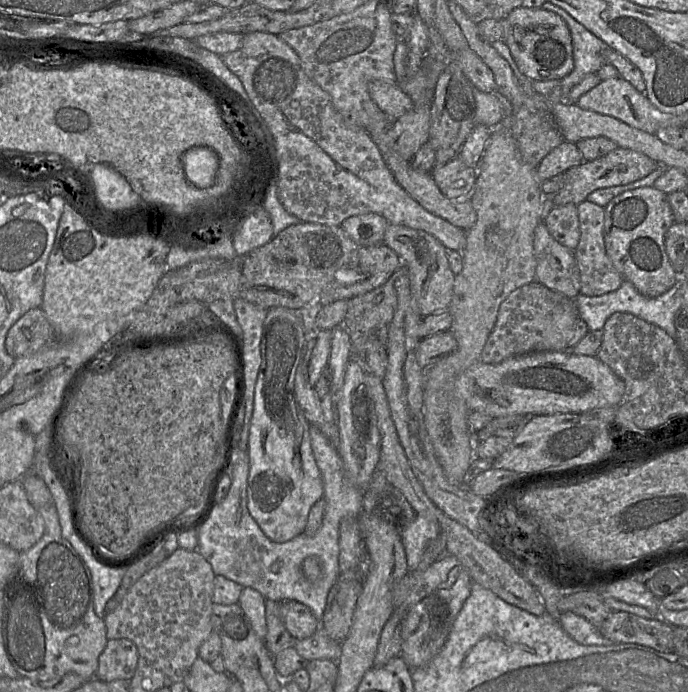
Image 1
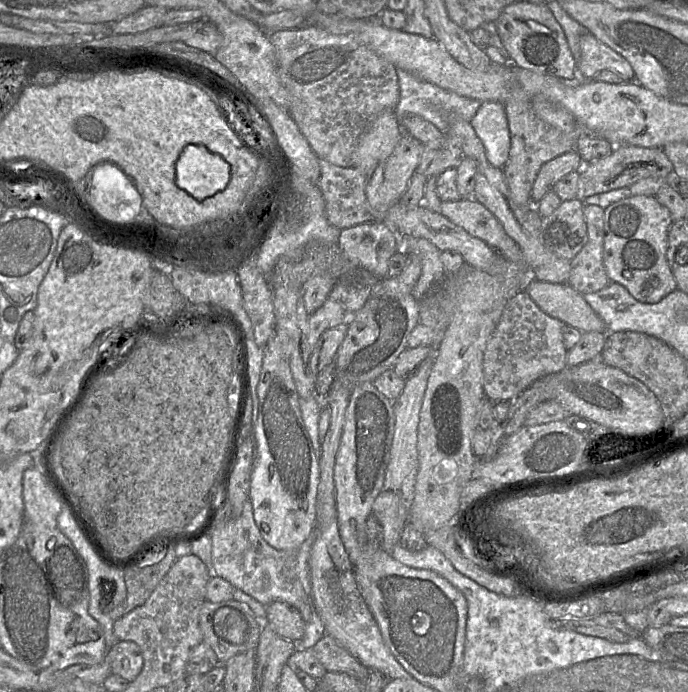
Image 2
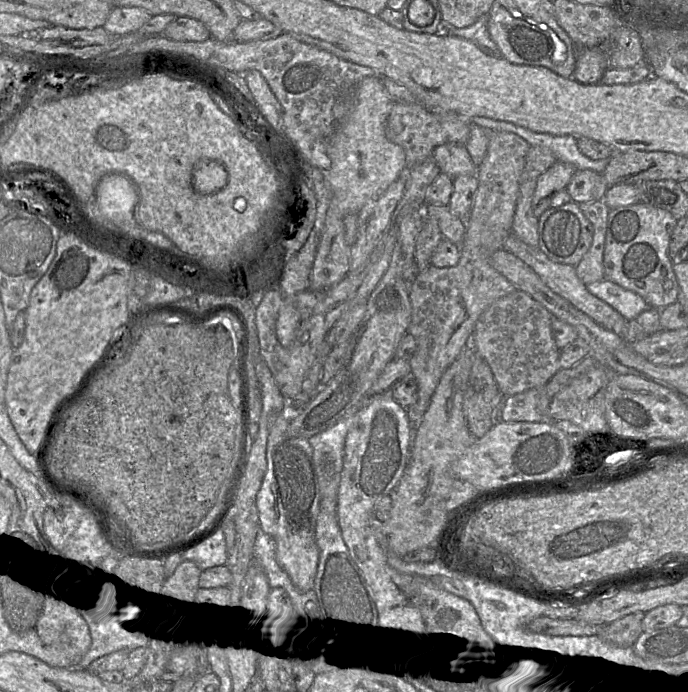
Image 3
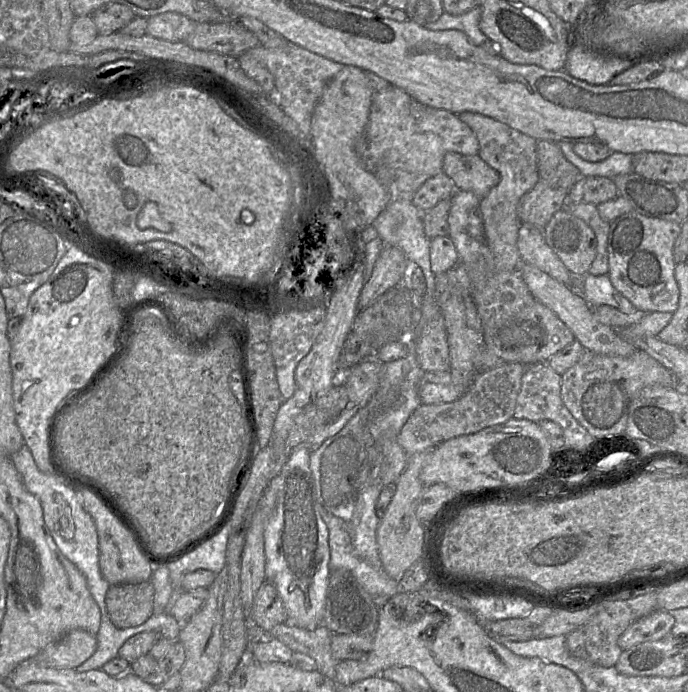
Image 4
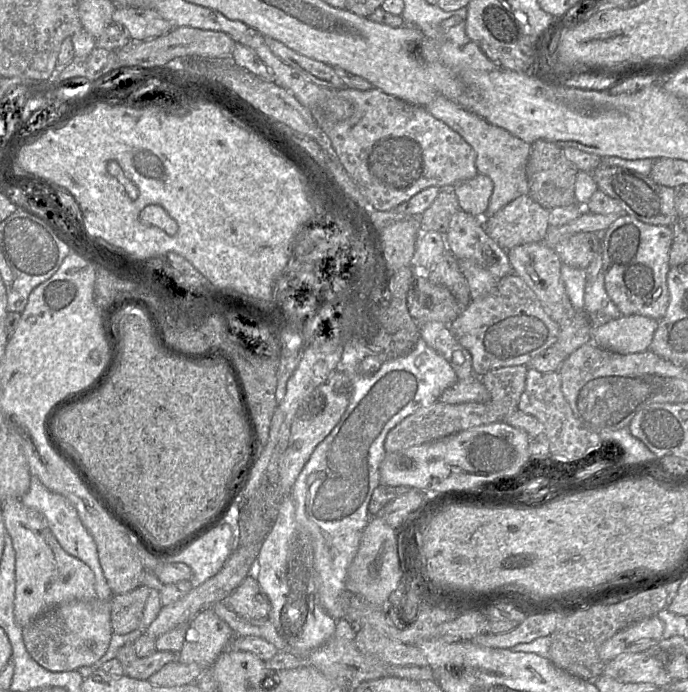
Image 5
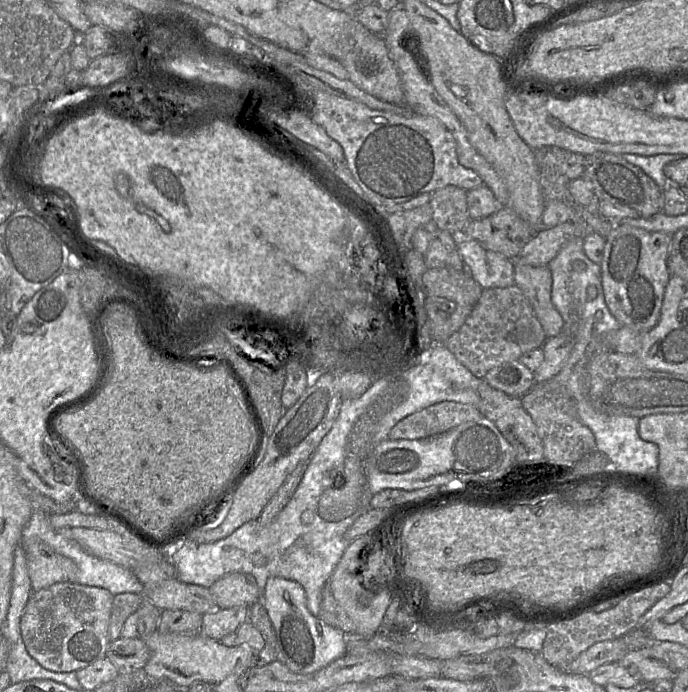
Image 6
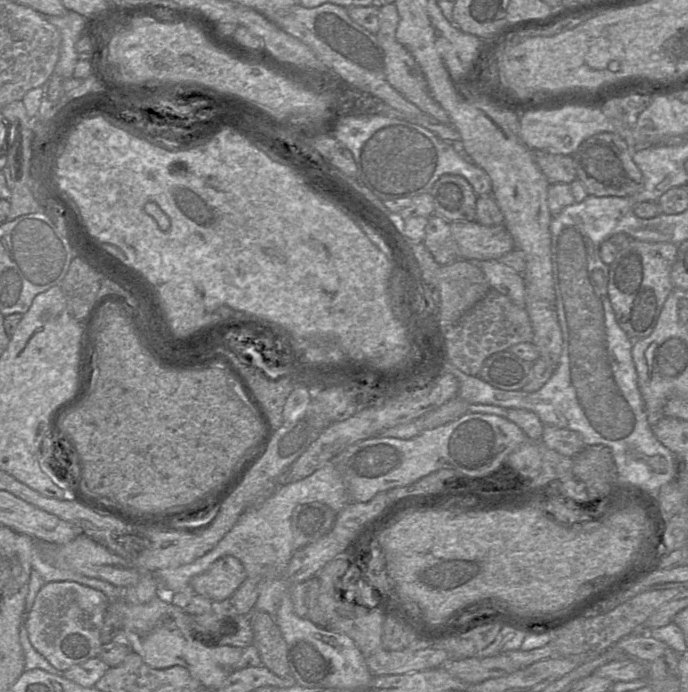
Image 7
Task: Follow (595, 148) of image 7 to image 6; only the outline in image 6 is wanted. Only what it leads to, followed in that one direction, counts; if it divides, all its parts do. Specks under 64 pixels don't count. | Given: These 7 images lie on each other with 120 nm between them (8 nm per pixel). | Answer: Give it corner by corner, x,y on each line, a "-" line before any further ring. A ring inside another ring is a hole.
607,152
586,155
582,177
590,185
597,200
629,206
638,212
640,218
650,218
662,212
664,190
641,168
630,164
620,155

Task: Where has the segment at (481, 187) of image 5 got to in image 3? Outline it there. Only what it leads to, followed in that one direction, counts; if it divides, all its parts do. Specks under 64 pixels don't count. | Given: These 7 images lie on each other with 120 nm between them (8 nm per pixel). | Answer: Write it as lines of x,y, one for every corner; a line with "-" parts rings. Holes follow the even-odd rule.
446,143
437,146
432,158
444,173
452,179
458,176
477,175
478,167
473,163
465,145

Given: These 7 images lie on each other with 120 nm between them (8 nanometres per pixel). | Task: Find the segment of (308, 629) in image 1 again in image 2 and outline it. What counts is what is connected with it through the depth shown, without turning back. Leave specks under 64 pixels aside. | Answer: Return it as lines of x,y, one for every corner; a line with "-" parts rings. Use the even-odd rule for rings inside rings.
276,600
267,605
265,620
261,622
268,622
278,635
291,641
301,639
305,633
305,622
300,611
292,604
284,601

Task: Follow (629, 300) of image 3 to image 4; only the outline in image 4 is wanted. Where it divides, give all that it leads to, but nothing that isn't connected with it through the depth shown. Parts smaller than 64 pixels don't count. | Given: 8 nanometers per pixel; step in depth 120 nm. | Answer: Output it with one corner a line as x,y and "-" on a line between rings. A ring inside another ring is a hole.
587,273
583,277
582,295
592,307
608,305
619,309
624,314
635,310
632,303
615,290
607,275

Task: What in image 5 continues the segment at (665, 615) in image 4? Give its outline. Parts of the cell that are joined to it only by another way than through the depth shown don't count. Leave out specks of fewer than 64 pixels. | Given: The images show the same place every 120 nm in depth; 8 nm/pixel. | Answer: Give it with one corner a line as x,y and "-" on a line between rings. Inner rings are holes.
651,616
634,622
606,640
599,648
599,656
608,662
624,653
648,651
663,639
664,622

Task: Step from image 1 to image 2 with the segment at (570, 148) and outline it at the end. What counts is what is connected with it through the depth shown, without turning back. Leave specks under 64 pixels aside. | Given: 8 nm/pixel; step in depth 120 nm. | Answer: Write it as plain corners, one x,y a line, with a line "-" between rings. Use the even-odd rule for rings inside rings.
576,149
543,164
533,184
532,204
538,203
548,192
552,191
557,181
573,171
579,171
582,166
583,161

